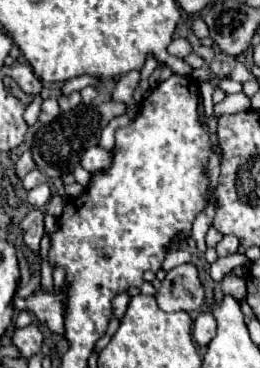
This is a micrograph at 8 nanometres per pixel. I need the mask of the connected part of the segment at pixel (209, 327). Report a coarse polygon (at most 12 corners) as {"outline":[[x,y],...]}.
{"outline":[[211,312],[193,322],[193,336],[201,348],[215,338],[217,324]]}

